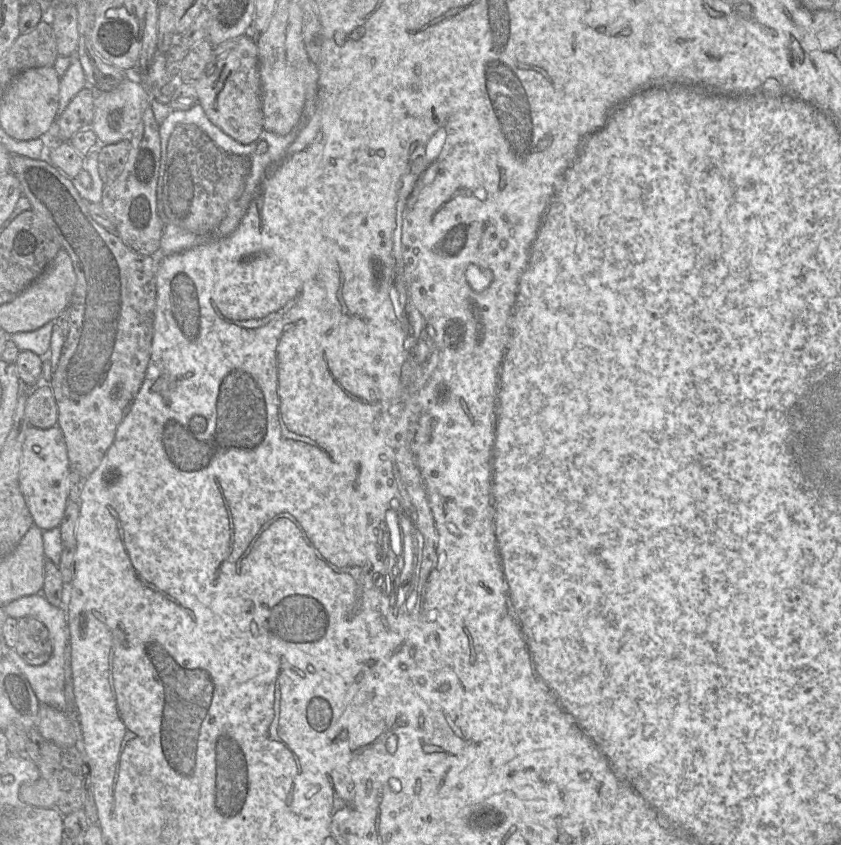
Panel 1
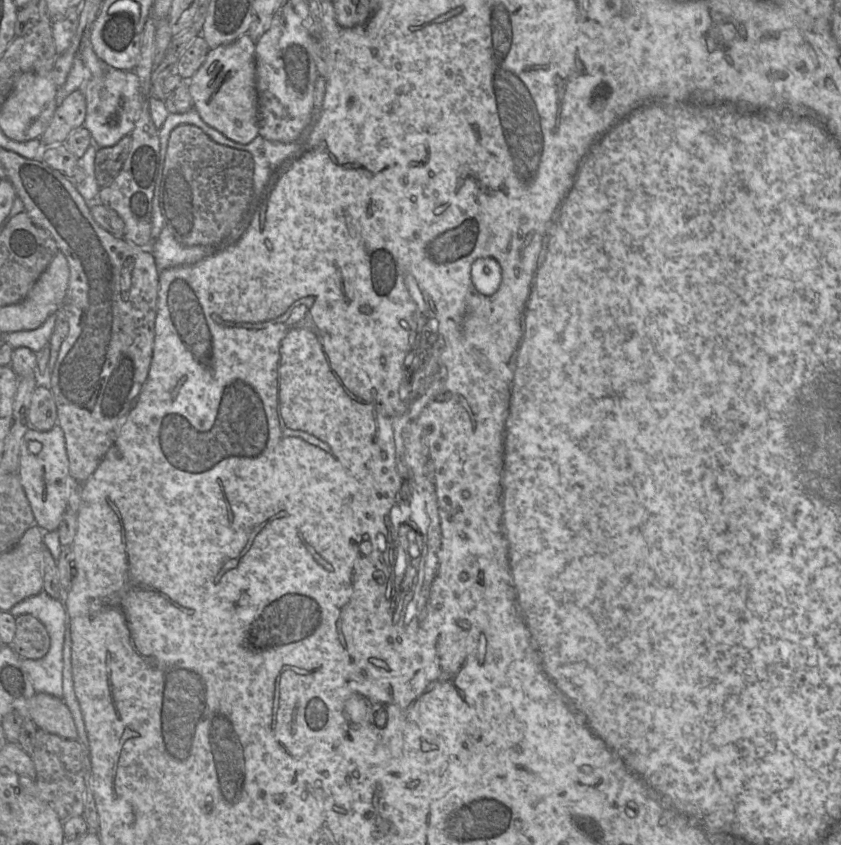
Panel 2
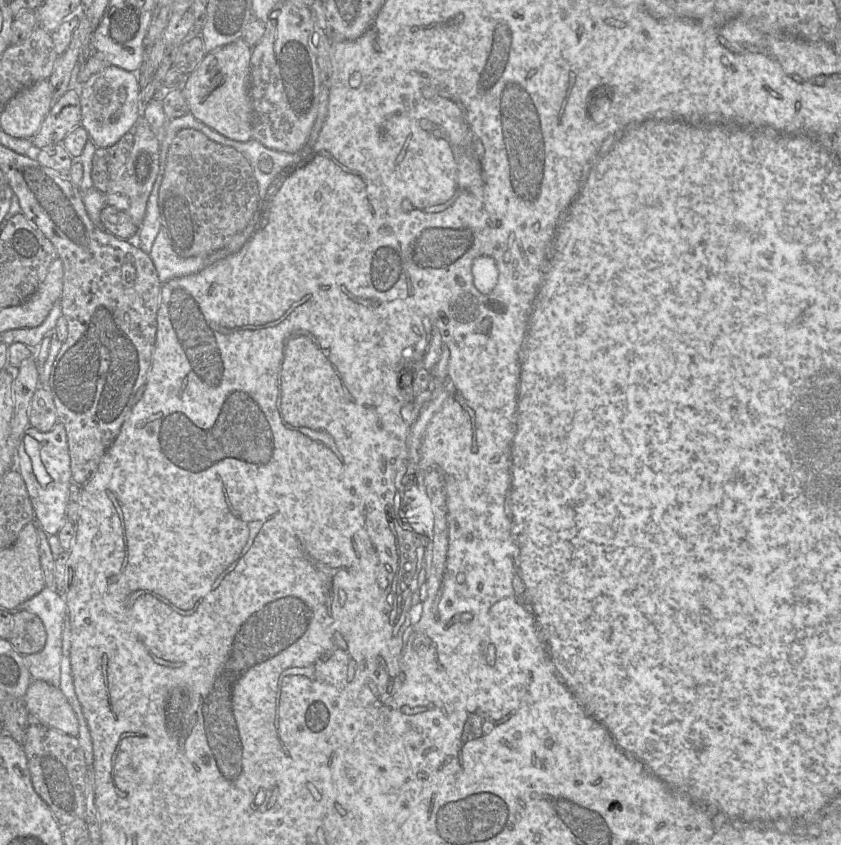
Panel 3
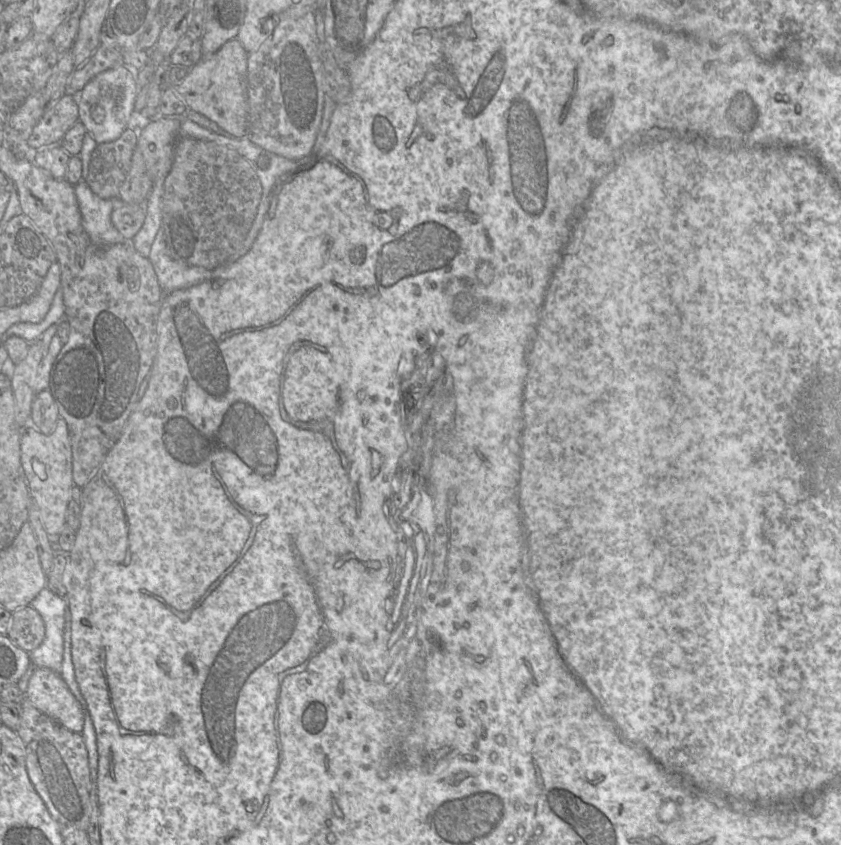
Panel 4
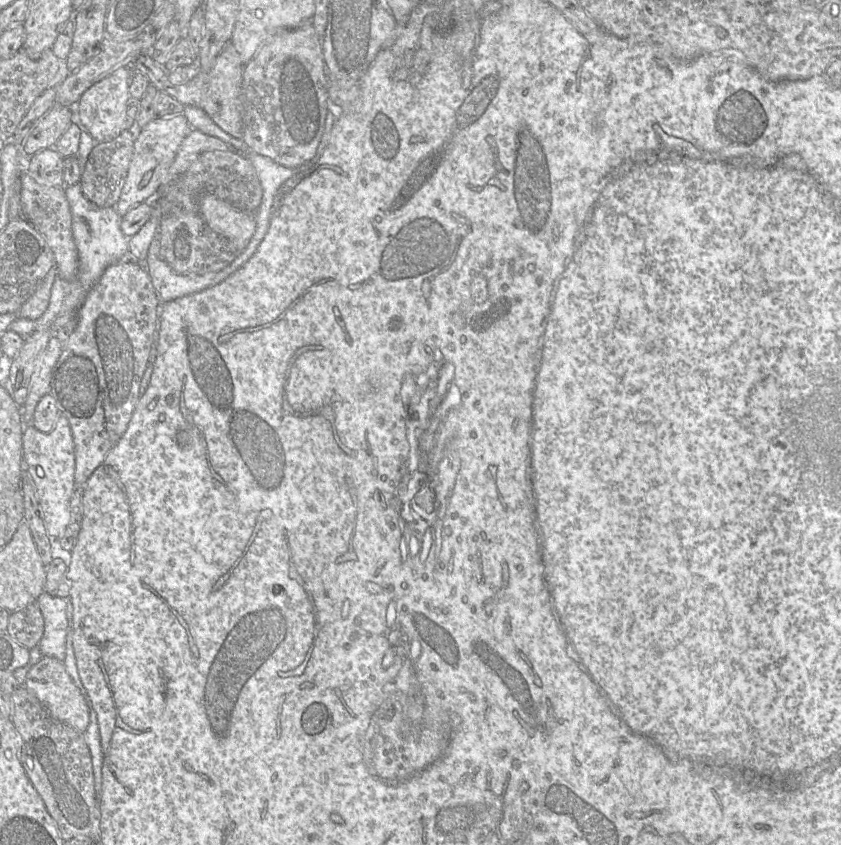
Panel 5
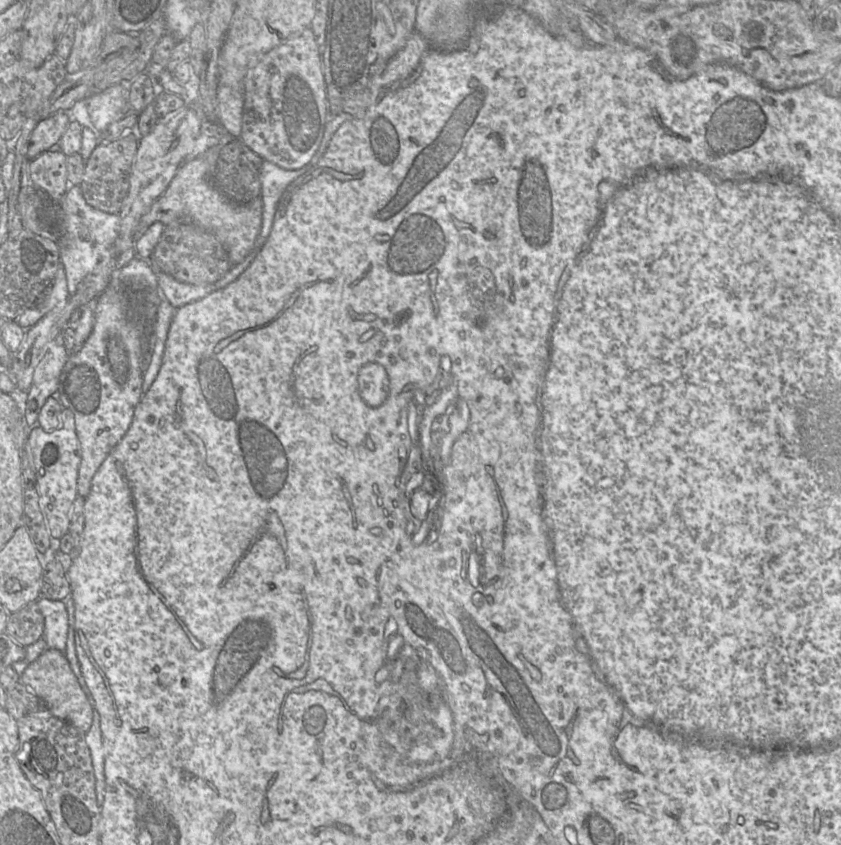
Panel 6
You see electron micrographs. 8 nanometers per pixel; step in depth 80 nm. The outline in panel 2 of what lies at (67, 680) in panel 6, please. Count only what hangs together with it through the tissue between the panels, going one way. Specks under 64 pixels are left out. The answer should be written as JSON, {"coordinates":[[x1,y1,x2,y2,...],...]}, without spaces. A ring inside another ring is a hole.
{"coordinates":[[35,693,30,701,29,714,39,729,65,739,77,740,74,719,62,698]]}

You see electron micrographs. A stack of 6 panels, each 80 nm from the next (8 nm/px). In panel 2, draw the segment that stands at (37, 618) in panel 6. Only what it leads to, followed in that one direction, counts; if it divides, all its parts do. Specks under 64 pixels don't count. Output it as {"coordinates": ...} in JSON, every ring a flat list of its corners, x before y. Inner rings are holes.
{"coordinates":[[31,614,15,617,16,630,9,645,20,658,40,659,50,648,50,636,43,623]]}

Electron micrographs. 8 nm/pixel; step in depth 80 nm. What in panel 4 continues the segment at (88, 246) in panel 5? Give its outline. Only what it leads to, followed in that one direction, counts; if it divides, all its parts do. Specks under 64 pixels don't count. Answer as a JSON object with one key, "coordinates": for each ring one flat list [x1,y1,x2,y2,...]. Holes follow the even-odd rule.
{"coordinates":[[85,180,74,185,82,225,91,242,98,247,126,243,111,221,114,200,105,200,92,192]]}

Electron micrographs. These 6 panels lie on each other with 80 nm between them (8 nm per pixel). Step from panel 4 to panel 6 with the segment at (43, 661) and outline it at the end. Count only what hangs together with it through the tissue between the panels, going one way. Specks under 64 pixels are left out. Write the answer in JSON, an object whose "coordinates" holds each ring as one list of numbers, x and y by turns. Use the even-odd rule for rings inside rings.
{"coordinates":[[40,597,37,605,44,616,43,639,47,648,64,653,67,642,68,619,65,602]]}

